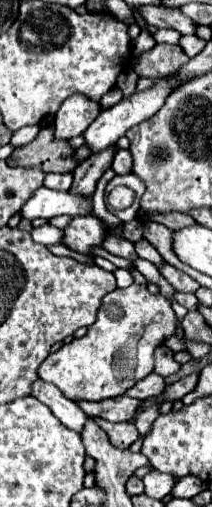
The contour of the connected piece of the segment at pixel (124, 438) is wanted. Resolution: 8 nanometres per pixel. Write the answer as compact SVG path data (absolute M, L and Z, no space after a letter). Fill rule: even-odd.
M100 417L94 419L104 431L106 435L110 437L110 441L120 447L120 449L126 449L130 447L136 439L138 439L138 429L134 427L132 421L124 421L124 423L110 423L110 421L104 421Z

